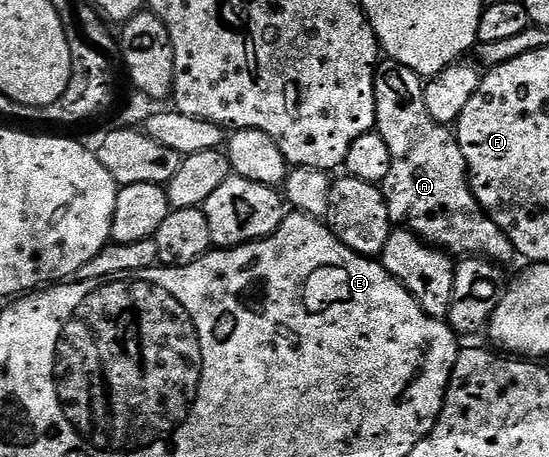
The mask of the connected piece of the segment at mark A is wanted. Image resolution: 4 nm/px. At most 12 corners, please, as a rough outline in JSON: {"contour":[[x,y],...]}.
{"contour":[[388,57],[375,130],[392,222],[450,256],[505,265],[456,134]]}

